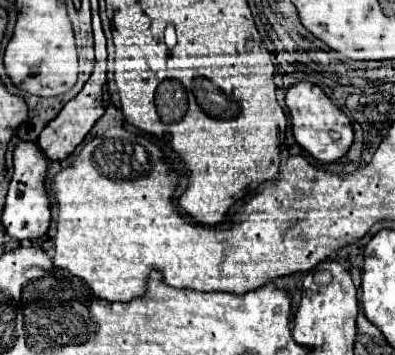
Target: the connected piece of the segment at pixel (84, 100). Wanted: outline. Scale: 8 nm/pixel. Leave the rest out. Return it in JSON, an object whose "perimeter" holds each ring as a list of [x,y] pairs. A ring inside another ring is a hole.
{"perimeter":[[[101,58],[101,60],[95,62],[95,70],[93,70],[91,78],[83,86],[83,90],[75,96],[75,100],[67,102],[63,106],[63,110],[59,112],[59,116],[55,120],[51,120],[45,126],[45,130],[41,132],[37,144],[47,154],[49,160],[63,160],[63,158],[67,158],[83,142],[83,138],[89,134],[89,130],[93,128],[93,124],[105,114],[105,108],[103,108],[103,84],[107,82],[105,72],[107,72],[107,64]]]}

